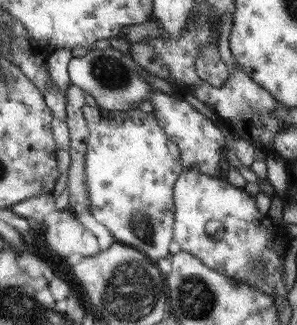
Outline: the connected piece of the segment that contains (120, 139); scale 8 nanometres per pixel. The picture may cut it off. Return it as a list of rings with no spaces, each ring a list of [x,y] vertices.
[[[86,105],[82,108],[82,113],[89,126],[85,169],[93,217],[111,231],[115,241],[144,252],[152,262],[172,255],[170,248],[174,240],[173,225],[176,208],[173,188],[176,187],[178,176],[185,168],[177,143],[171,141],[153,112],[144,112],[139,109],[110,111],[102,106]]]

